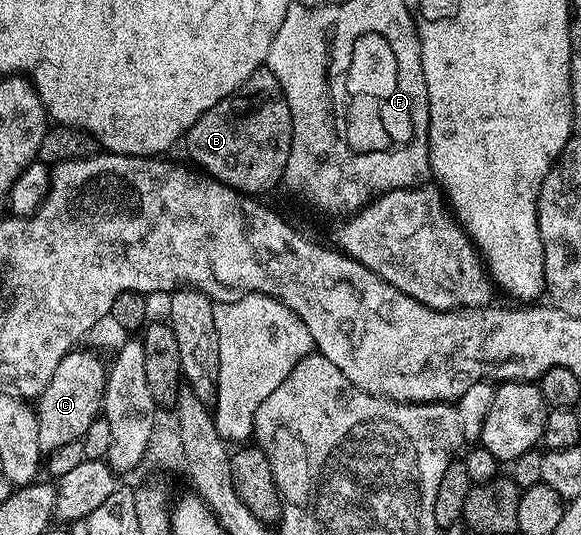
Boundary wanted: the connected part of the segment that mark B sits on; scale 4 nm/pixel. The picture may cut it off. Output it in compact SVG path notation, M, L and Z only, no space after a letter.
M265 65L251 73L249 79L237 91L225 99L220 99L214 107L202 113L183 136L183 143L189 146L190 157L198 163L196 166L208 178L224 183L234 191L240 191L250 197L261 197L264 191L271 190L282 180L292 140L293 118L287 105L287 97L275 73L271 73Z

